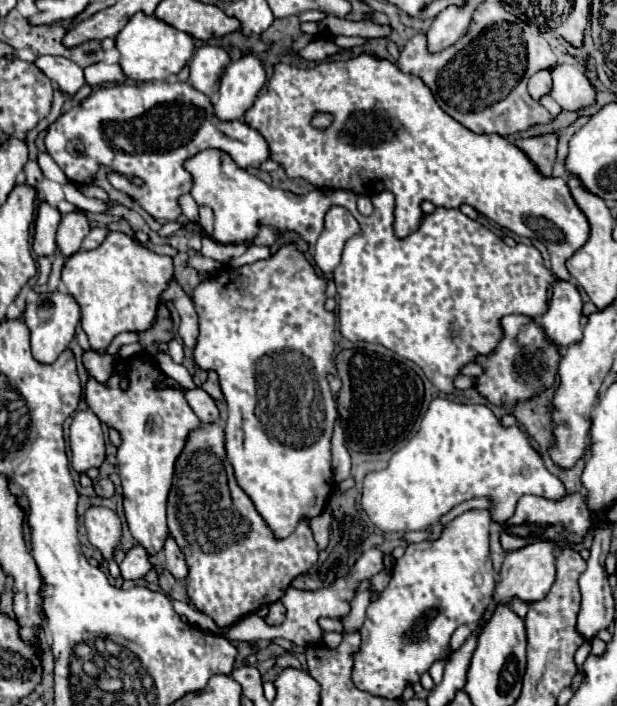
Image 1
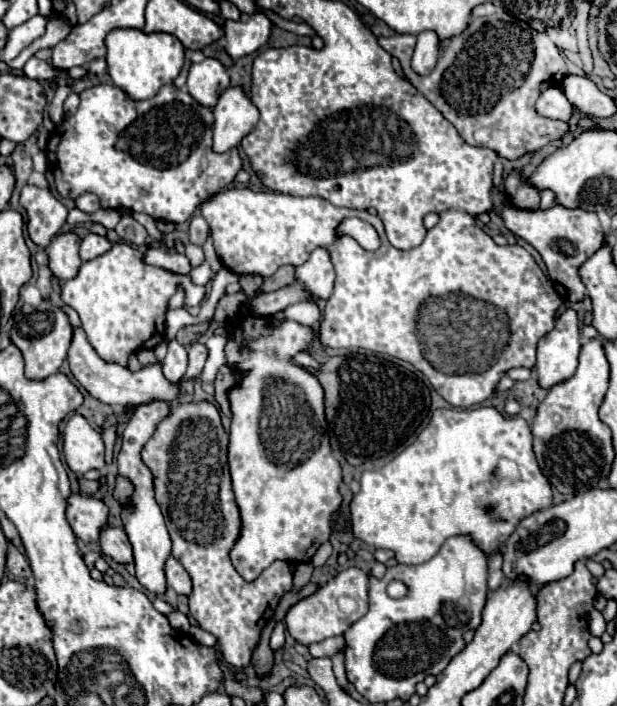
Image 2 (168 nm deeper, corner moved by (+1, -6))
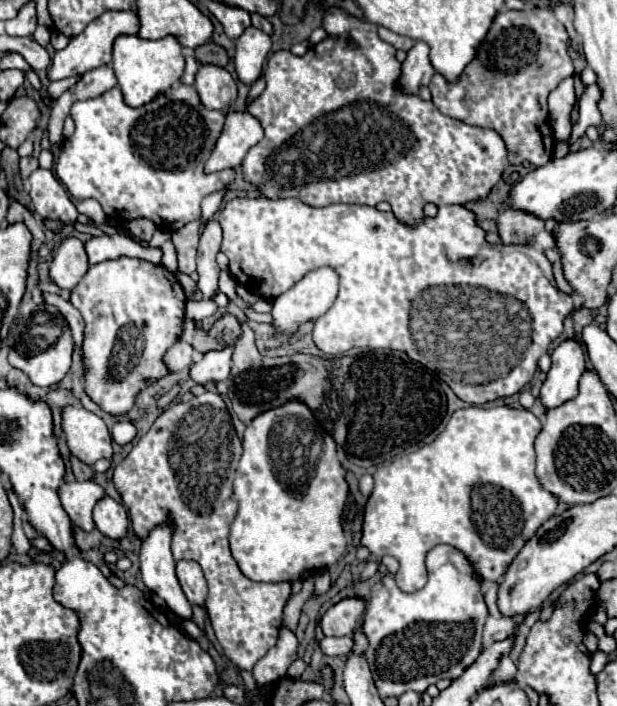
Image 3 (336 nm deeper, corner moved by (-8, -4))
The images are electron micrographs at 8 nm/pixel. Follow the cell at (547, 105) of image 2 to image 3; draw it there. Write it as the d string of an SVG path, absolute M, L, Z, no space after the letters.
M566 78L554 88L548 96L548 112L550 112L550 126L556 140L566 140L572 132L570 112L574 110L576 94L572 78Z

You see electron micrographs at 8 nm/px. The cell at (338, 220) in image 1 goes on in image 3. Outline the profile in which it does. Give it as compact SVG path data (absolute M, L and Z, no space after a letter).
M316 268L308 272L298 284L294 284L294 288L286 290L282 296L274 300L274 308L272 308L274 326L280 328L282 332L294 332L298 324L320 318L332 306L336 296L338 296L338 274L332 268Z

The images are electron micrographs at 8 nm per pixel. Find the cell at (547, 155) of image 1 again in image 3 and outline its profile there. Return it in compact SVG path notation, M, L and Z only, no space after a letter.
M504 208L498 216L502 244L530 244L532 236L540 230L544 230L544 220L530 216L530 212L514 212L514 208Z

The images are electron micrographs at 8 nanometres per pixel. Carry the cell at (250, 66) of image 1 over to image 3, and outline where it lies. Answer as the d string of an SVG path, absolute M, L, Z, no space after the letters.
M248 110L228 112L224 130L216 142L216 148L206 162L206 172L218 172L224 168L236 168L244 160L246 152L264 138L264 130L258 118Z

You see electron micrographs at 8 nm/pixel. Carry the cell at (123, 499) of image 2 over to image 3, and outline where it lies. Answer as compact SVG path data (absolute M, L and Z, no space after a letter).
M204 392L194 396L188 402L178 402L168 406L152 424L148 434L144 434L132 452L114 468L114 488L124 500L128 508L130 522L134 532L140 538L146 538L154 524L166 522L168 512L172 512L176 522L176 532L172 538L172 554L174 560L194 560L202 566L204 578L208 582L208 598L206 612L216 632L216 638L224 650L224 654L240 668L252 670L256 662L266 656L266 652L276 644L278 630L282 628L282 610L286 600L292 596L290 582L252 582L248 580L236 566L230 546L228 534L230 524L238 512L238 502L234 498L234 474L238 468L238 460L242 454L242 442L238 440L234 426L230 422L228 408L218 392Z

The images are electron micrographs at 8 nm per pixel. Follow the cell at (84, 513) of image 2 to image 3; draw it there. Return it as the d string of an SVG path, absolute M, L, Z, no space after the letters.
M64 482L58 490L60 500L64 510L68 512L70 520L74 522L74 526L90 532L96 528L94 518L92 518L92 510L94 504L98 504L98 500L102 500L102 496L106 496L104 488L98 486L96 482Z

